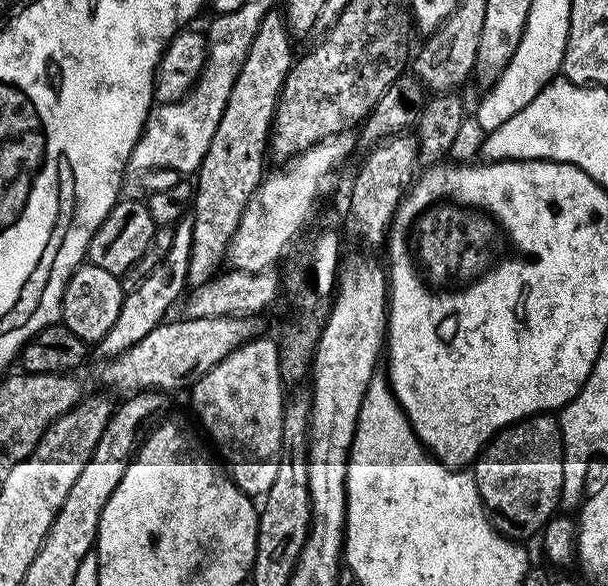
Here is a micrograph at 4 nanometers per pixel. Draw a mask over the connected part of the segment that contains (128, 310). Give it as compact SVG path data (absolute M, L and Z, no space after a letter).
M185 215L180 222L172 225L172 230L171 250L167 250L163 262L159 262L159 266L155 266L155 270L151 270L151 274L147 274L147 278L143 278L139 286L135 286L135 290L125 293L123 306L119 306L119 318L115 318L111 330L107 330L107 334L103 334L103 338L96 342L98 361L113 360L119 354L131 350L131 346L135 346L135 342L141 341L142 338L147 338L147 334L151 334L155 326L166 323L173 303L177 299L178 303L186 295L191 266L192 215Z

